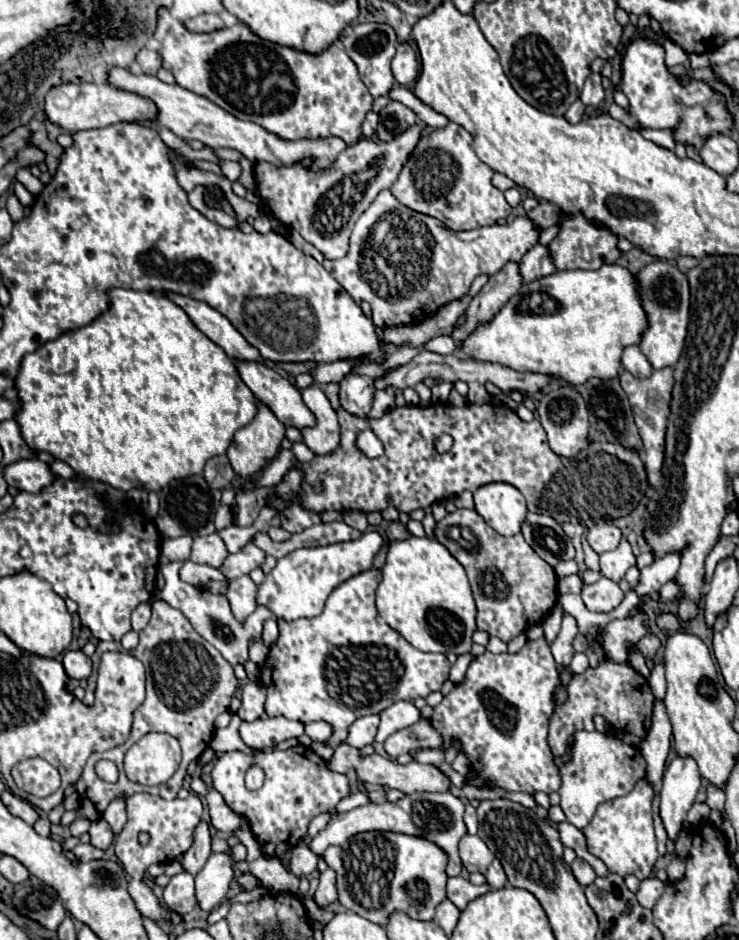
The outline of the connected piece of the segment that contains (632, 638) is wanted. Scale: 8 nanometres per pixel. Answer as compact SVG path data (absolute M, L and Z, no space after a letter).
M638 609L636 615L612 621L606 625L602 639L604 639L604 653L608 659L614 659L614 663L626 663L628 661L628 645L636 643L648 633L648 615Z

